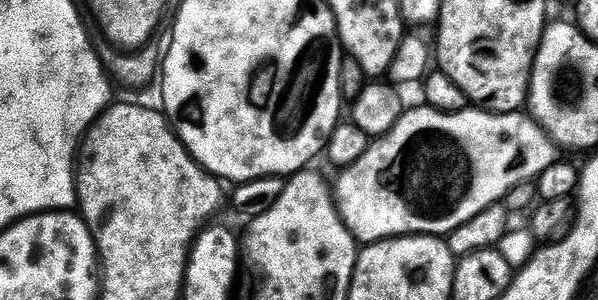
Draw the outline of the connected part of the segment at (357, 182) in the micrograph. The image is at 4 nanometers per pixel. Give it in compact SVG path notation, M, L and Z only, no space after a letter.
M429 106L429 121L433 121L433 125L441 125L455 137L465 139L469 147L467 151L475 165L475 183L467 201L449 219L441 223L427 223L407 213L407 209L403 207L403 203L399 203L397 197L391 197L387 191L383 191L381 185L377 185L375 173L369 175L363 173L363 167L351 165L338 174L341 176L338 177L337 183L335 179L335 198L337 211L358 244L368 245L381 239L395 239L403 235L448 237L452 231L459 229L459 225L471 221L475 213L483 213L483 209L498 206L505 195L515 189L515 185L533 183L537 176L543 173L543 169L551 169L551 165L559 161L557 144L537 124L536 119L525 113L494 115L492 111L484 109L466 109L443 111L443 117L439 117L439 111Z

